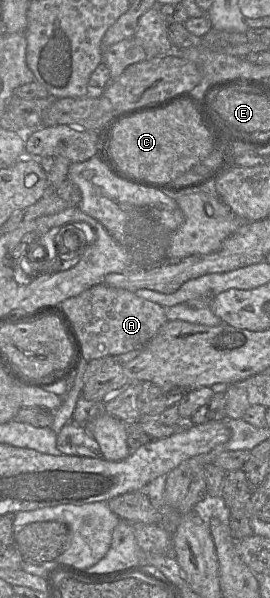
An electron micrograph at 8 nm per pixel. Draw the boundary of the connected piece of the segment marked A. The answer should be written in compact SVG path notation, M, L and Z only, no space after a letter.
M105 284L95 285L64 300L61 305L74 326L87 361L141 350L168 321L166 308L160 304L139 297L135 292Z

